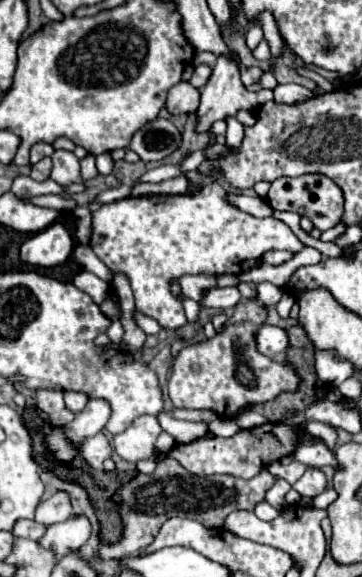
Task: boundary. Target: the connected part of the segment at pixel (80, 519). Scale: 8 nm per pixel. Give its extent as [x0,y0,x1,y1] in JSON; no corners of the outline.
[38,516,92,556]

